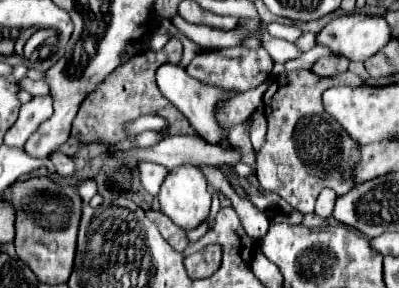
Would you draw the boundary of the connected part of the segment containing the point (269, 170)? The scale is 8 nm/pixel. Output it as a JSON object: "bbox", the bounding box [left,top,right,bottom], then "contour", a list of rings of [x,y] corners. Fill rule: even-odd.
{"bbox":[257,71,363,215],"contour":[[[289,71],[275,77],[275,81],[269,85],[269,89],[263,95],[265,103],[265,117],[267,117],[267,141],[261,147],[261,153],[257,153],[257,179],[265,191],[273,191],[279,197],[283,197],[291,207],[301,211],[303,215],[313,213],[315,199],[321,193],[321,189],[329,187],[337,195],[347,193],[353,183],[349,183],[349,167],[357,163],[357,151],[359,145],[345,135],[345,131],[339,129],[337,121],[323,121],[323,105],[321,105],[321,93],[333,85],[361,85],[363,79],[350,71],[337,78],[323,78],[315,75],[313,71]]]}

